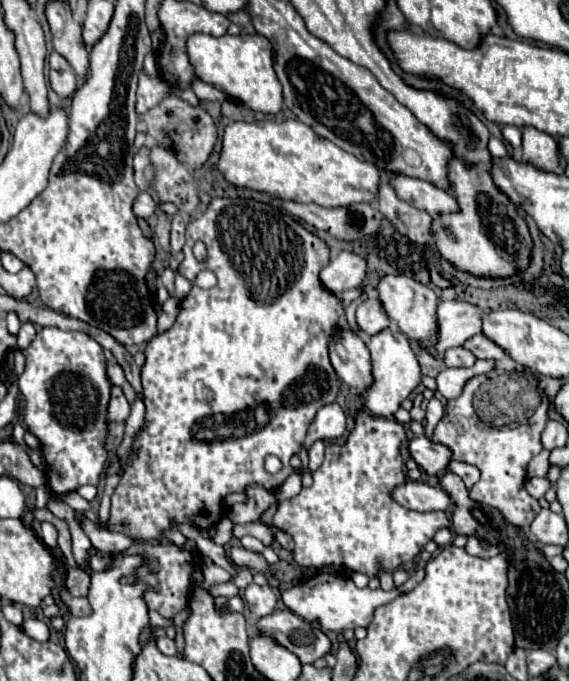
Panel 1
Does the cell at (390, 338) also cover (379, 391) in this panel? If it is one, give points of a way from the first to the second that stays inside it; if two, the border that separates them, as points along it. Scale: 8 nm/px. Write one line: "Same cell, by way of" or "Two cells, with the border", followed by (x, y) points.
Same cell, by way of (386, 365)

